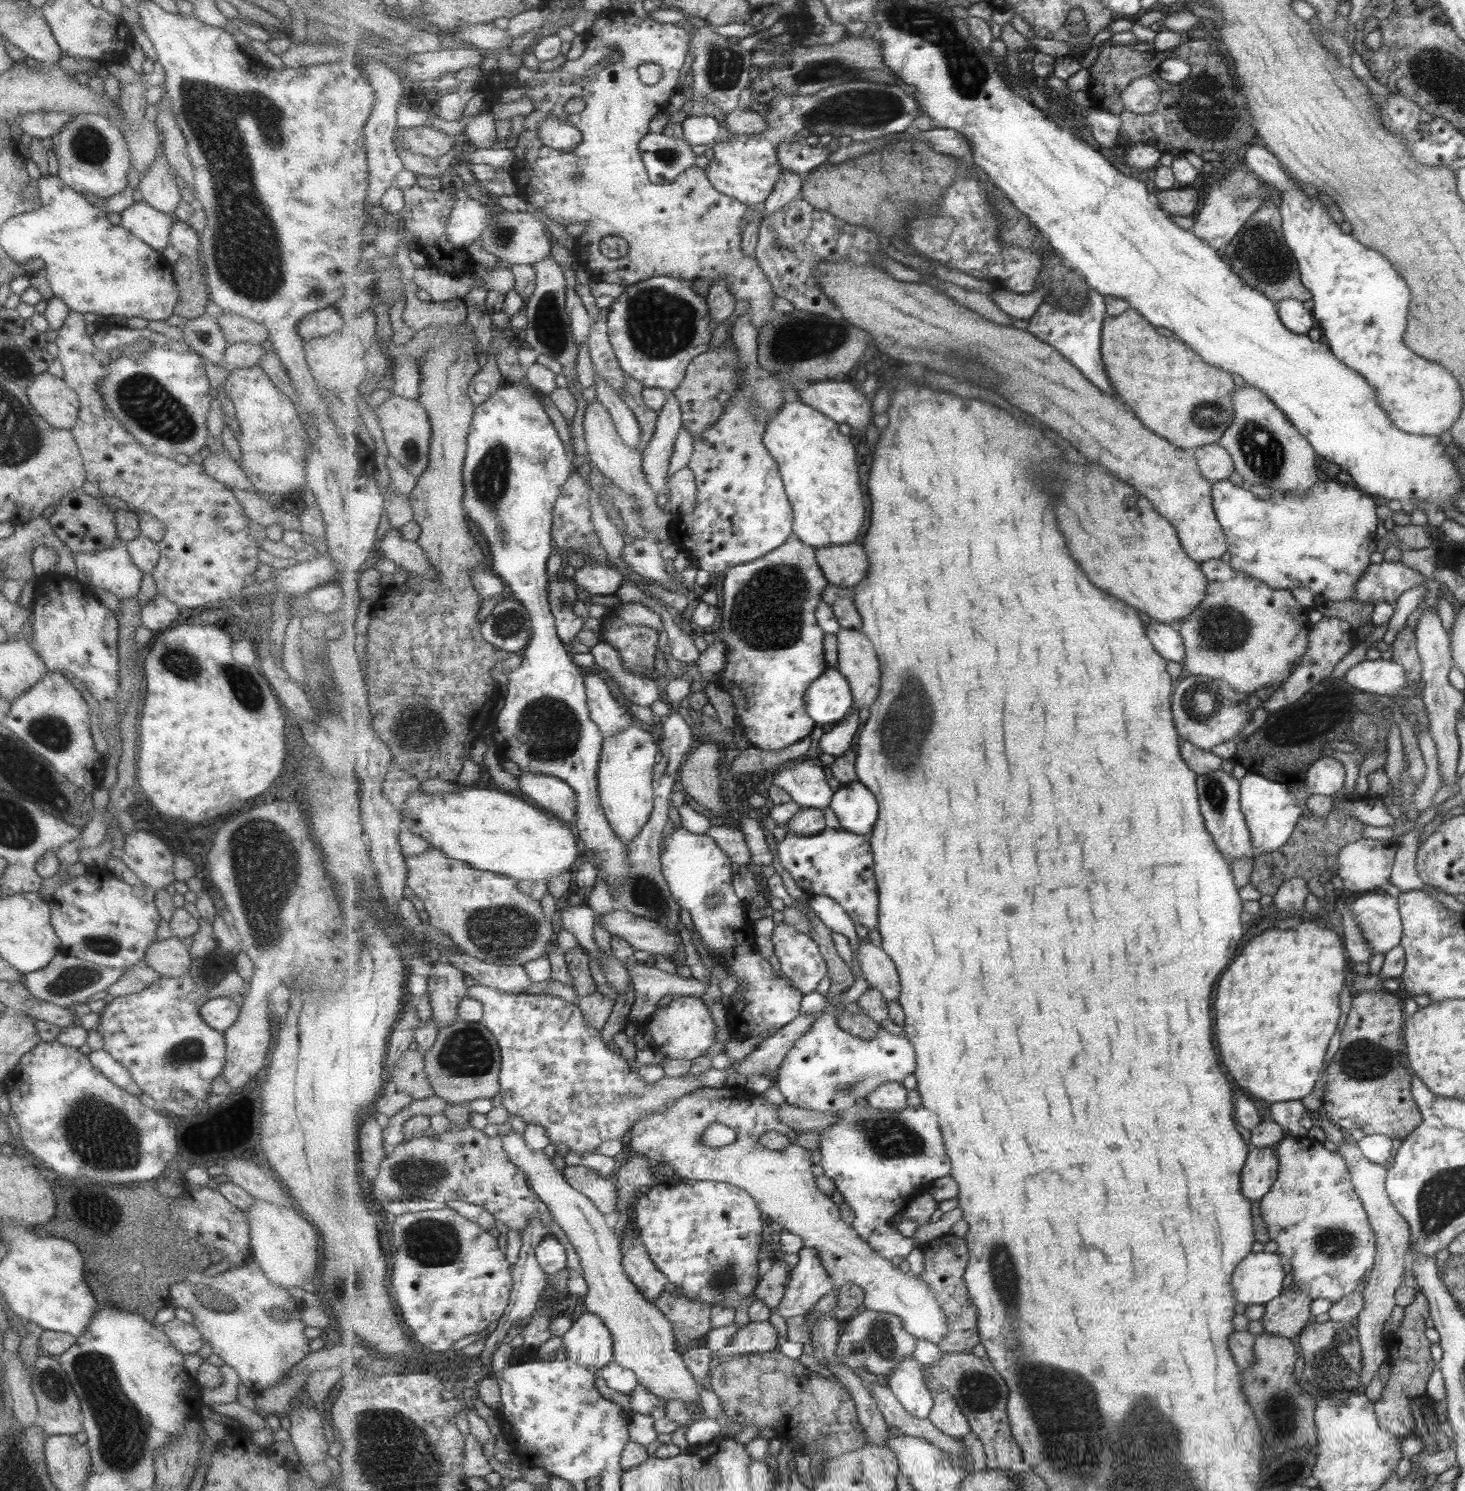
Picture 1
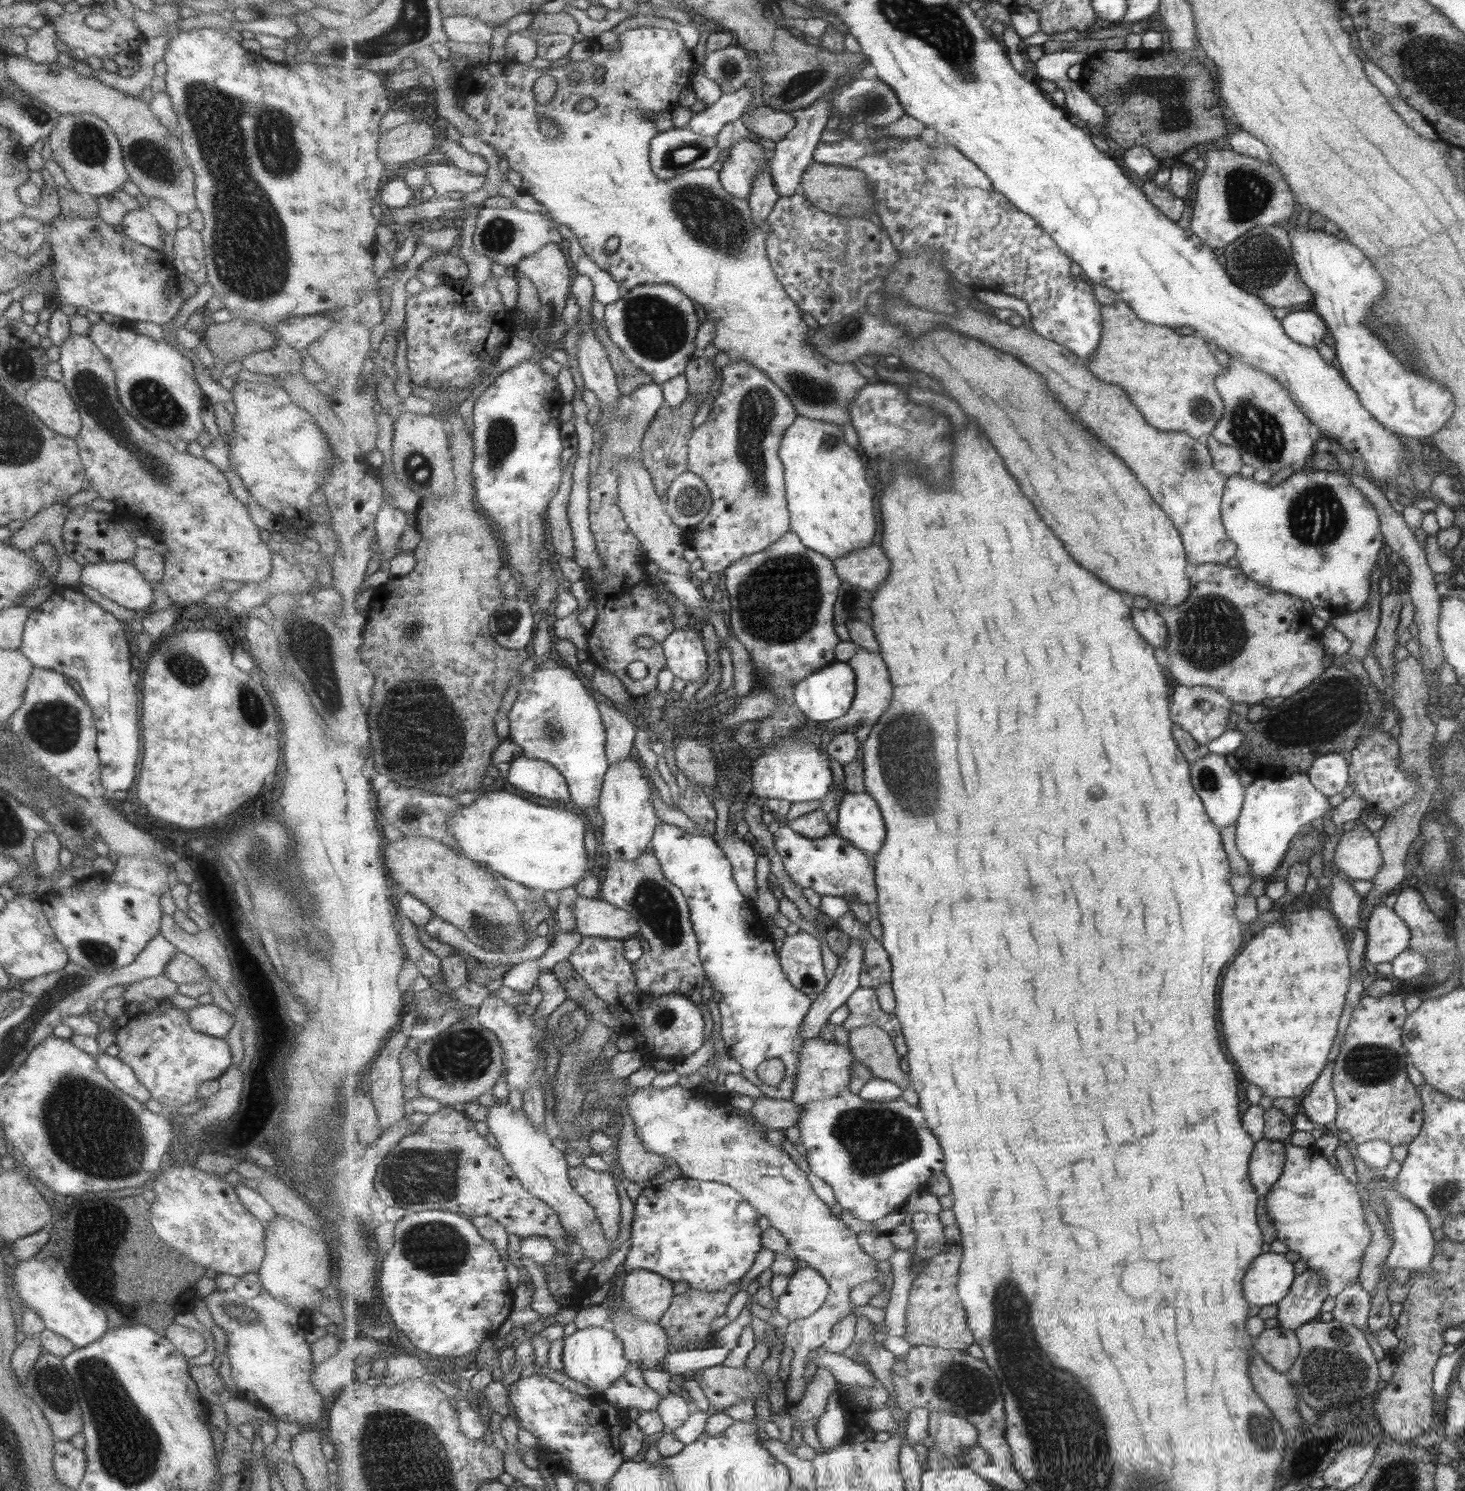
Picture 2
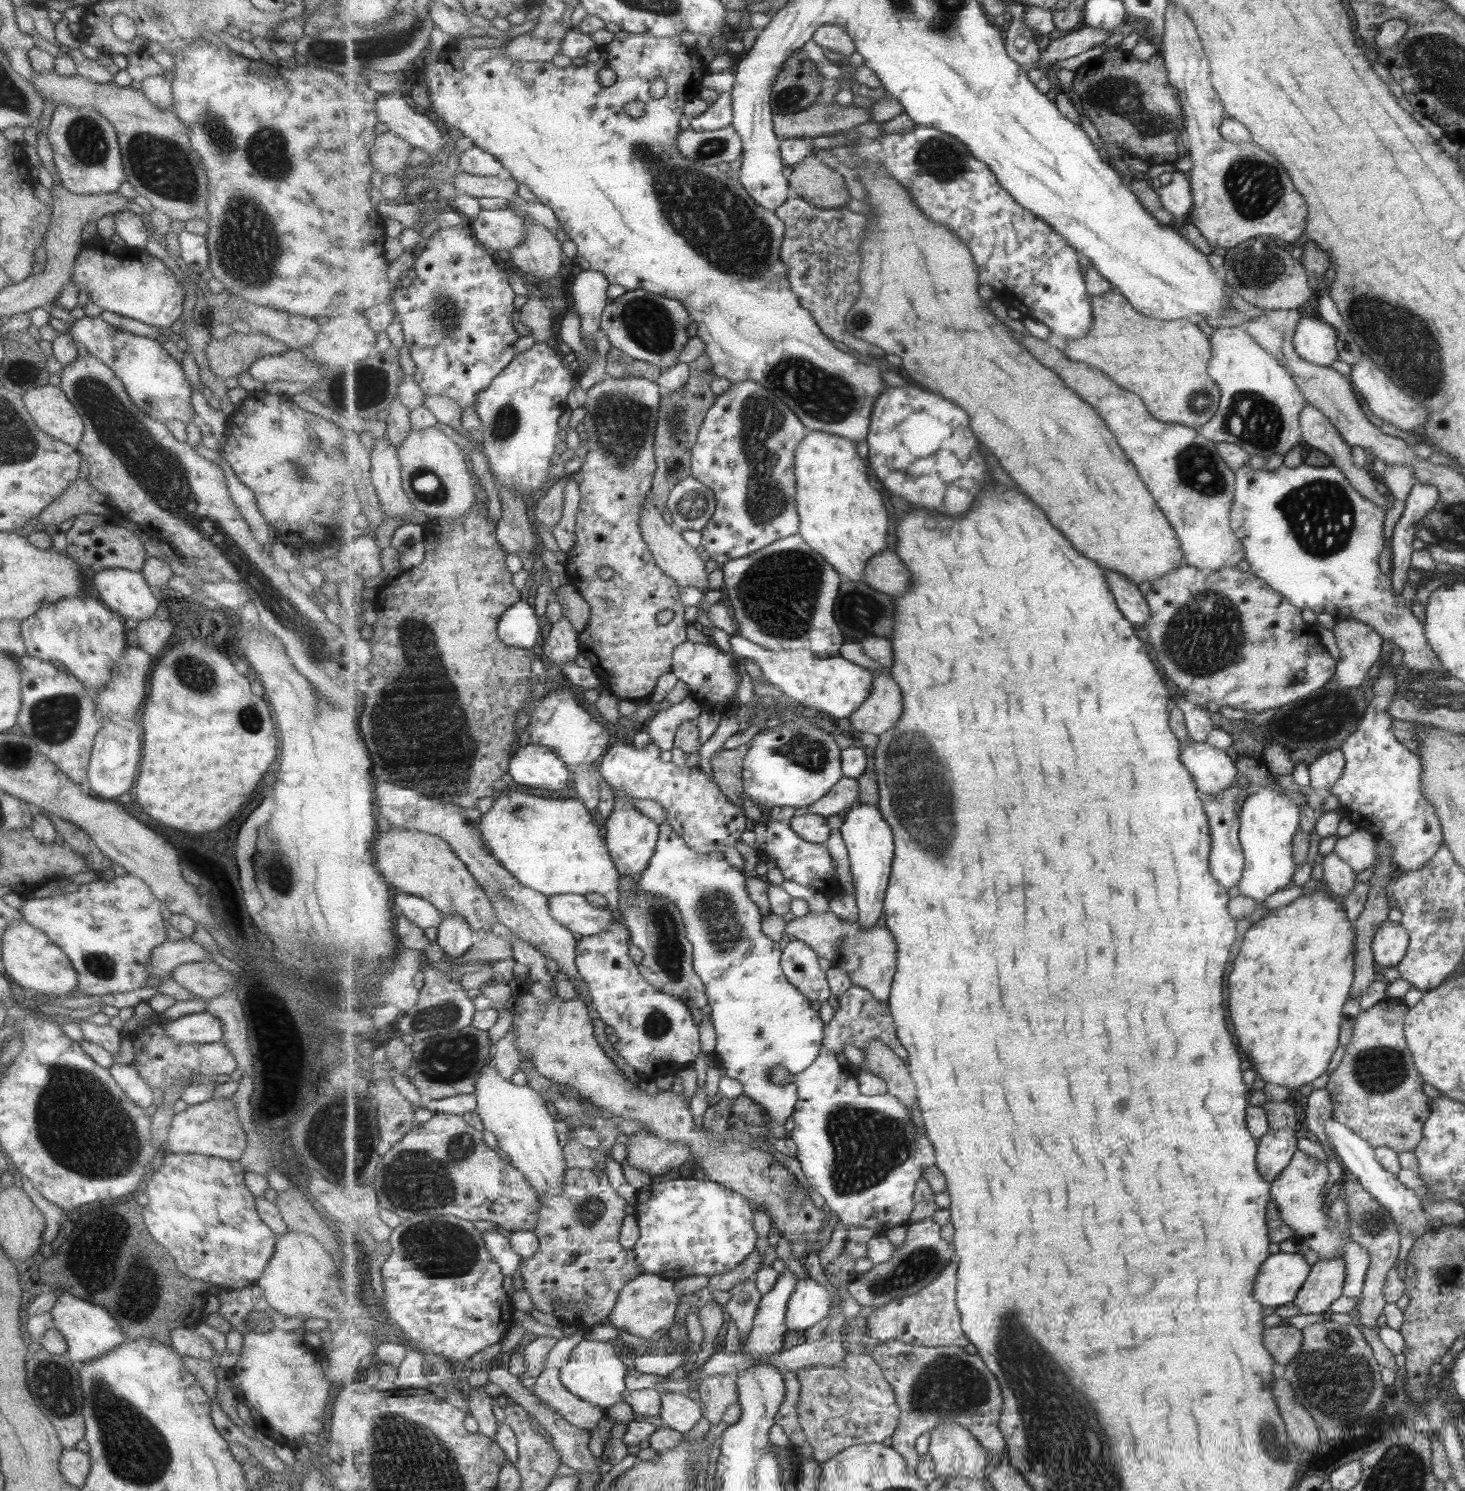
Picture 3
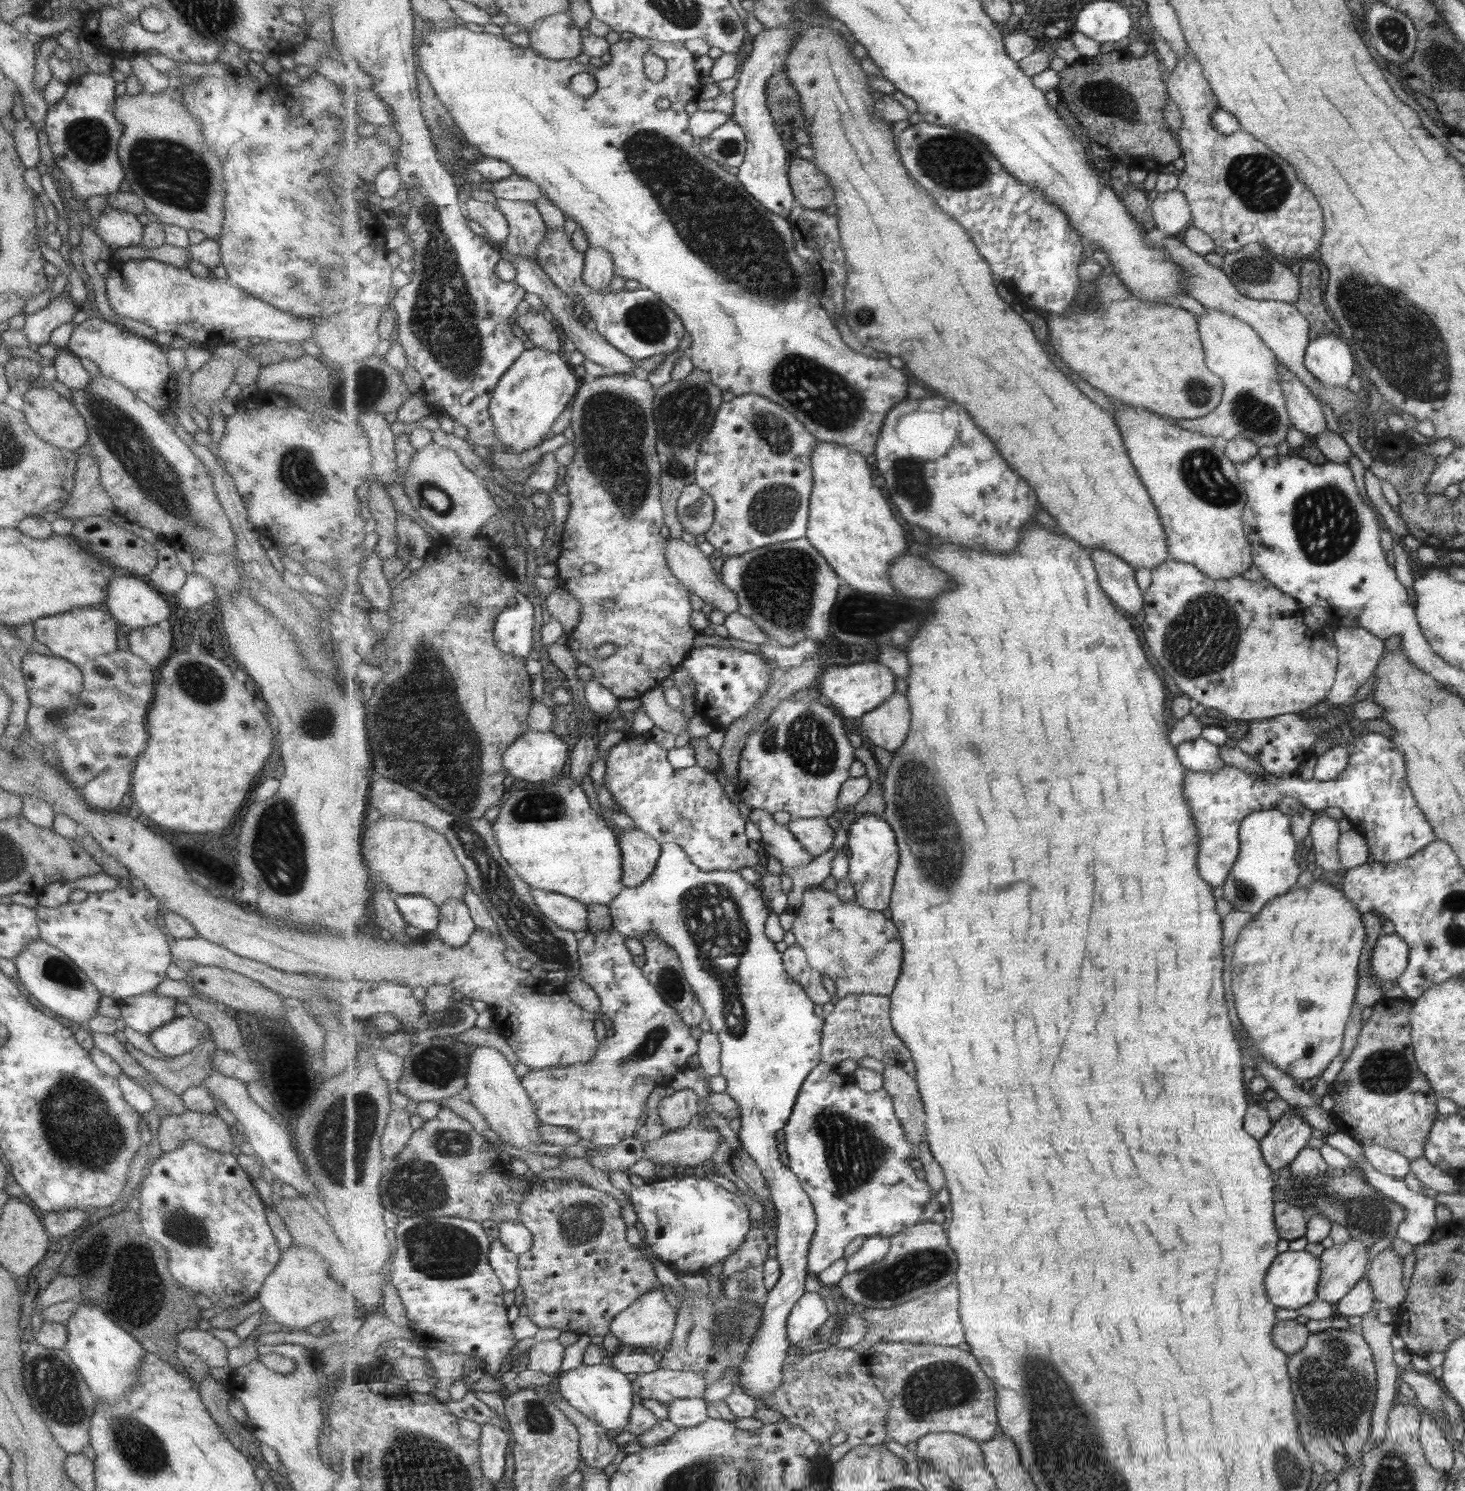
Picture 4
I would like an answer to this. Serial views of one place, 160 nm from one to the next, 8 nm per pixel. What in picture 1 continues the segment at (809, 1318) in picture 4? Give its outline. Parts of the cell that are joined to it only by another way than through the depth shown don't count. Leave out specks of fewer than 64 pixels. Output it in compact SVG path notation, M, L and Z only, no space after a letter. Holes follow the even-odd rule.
M804 1246L800 1250L799 1261L790 1273L785 1298L776 1310L784 1319L806 1316L834 1289L833 1279L818 1256L820 1254L815 1249Z

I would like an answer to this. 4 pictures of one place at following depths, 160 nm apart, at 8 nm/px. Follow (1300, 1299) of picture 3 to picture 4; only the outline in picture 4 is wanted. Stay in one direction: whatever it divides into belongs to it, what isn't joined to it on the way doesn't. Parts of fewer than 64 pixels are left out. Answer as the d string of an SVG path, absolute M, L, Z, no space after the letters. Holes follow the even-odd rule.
M1351 1238L1345 1244L1335 1244L1323 1249L1318 1258L1320 1278L1315 1300L1330 1305L1348 1294L1366 1272L1369 1264L1366 1255L1368 1246L1369 1244Z

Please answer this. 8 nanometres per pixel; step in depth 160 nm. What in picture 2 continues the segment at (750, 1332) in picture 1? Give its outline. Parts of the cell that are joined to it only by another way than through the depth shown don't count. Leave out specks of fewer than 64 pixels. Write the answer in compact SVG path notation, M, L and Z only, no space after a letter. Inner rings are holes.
M717 1344L707 1346L705 1349L693 1349L683 1352L670 1352L664 1360L662 1367L669 1374L686 1375L688 1372L713 1368L723 1364L729 1358L730 1350Z

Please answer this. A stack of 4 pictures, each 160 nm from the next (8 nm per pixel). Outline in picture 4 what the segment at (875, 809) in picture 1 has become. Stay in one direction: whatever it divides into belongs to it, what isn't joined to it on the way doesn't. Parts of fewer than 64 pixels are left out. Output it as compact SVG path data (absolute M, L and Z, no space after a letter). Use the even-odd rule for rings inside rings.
M866 814L857 816L848 829L848 850L850 855L851 879L856 890L859 905L881 912L890 908L894 882L900 863L900 845L892 825L880 816Z

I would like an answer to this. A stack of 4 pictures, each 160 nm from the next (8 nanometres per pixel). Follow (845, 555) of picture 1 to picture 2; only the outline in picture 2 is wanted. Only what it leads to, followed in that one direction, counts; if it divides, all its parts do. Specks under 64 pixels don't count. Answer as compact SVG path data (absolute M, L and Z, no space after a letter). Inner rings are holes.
M877 545L852 550L847 556L835 560L834 564L843 582L873 592L879 588L891 570L891 561L884 548Z

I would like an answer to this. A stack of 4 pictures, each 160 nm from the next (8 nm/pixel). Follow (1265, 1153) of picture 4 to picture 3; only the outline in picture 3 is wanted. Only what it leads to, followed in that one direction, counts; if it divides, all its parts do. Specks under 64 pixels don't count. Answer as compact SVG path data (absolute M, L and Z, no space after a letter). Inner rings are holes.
M1291 1128L1267 1129L1257 1143L1256 1163L1264 1180L1275 1181L1292 1160L1295 1148L1295 1132Z

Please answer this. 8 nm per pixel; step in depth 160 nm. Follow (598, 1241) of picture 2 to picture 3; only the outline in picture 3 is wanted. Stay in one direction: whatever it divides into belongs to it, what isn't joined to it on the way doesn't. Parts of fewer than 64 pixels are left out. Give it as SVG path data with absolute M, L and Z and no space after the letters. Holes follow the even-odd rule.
M494 1059L482 1069L477 1081L476 1111L480 1114L484 1127L494 1134L510 1163L524 1174L540 1196L551 1198L561 1195L565 1188L568 1162L564 1153L565 1146L561 1146L561 1140L557 1136L556 1128L561 1127L561 1122L552 1106L527 1084L515 1085L503 1078L495 1067Z

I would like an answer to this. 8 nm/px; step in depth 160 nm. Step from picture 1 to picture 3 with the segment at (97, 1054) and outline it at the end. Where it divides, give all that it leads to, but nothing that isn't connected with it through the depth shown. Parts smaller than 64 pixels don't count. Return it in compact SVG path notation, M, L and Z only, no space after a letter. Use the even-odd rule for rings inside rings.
M113 1064L108 1068L109 1074L119 1085L119 1088L140 1107L151 1105L153 1098L152 1088L138 1075L138 1072L127 1064Z

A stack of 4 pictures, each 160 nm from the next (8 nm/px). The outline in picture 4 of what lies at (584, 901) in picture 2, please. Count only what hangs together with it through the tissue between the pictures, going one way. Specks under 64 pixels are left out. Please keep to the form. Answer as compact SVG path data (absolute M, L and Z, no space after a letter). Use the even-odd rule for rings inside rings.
M532 889L532 895L538 908L561 929L573 933L587 932L589 909L583 902L545 889Z

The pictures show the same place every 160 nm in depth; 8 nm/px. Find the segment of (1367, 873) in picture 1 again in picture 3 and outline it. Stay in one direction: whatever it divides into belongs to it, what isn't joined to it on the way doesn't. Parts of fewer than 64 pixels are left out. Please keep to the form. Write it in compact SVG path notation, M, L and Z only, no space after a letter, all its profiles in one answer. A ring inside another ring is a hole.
M1355 827L1344 837L1337 837L1332 852L1355 873L1367 870L1375 858L1375 838L1365 829Z

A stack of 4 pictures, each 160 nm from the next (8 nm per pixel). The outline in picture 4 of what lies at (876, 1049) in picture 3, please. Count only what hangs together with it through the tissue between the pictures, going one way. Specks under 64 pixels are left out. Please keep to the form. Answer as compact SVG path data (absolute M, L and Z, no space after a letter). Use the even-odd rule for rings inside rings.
M887 1065L884 1067L884 1088L893 1097L896 1115L902 1122L908 1139L917 1146L928 1137L926 1125L926 1110L916 1077L911 1076L902 1065Z

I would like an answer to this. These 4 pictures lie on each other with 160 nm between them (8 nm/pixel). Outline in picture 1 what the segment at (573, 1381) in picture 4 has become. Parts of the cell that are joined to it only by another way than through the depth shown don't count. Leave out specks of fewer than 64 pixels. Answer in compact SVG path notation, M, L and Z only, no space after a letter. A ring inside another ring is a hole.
M585 1311L563 1338L572 1361L599 1370L614 1361L613 1333L597 1313Z

